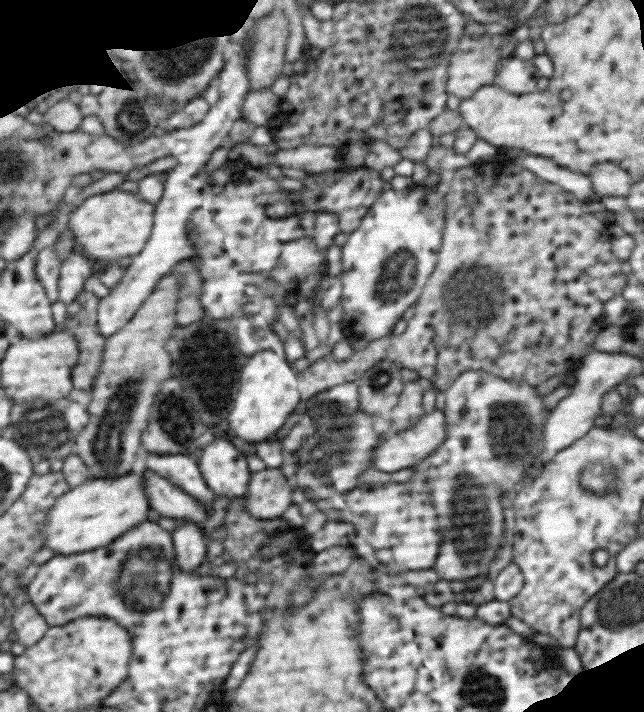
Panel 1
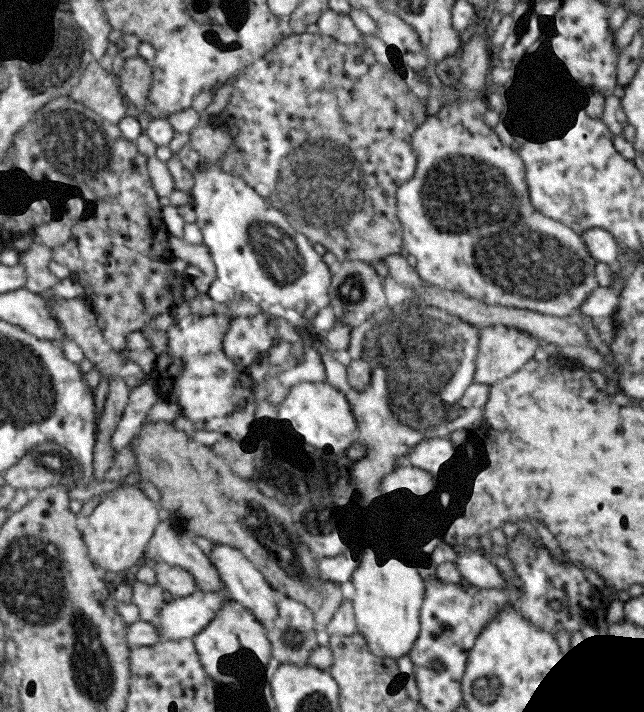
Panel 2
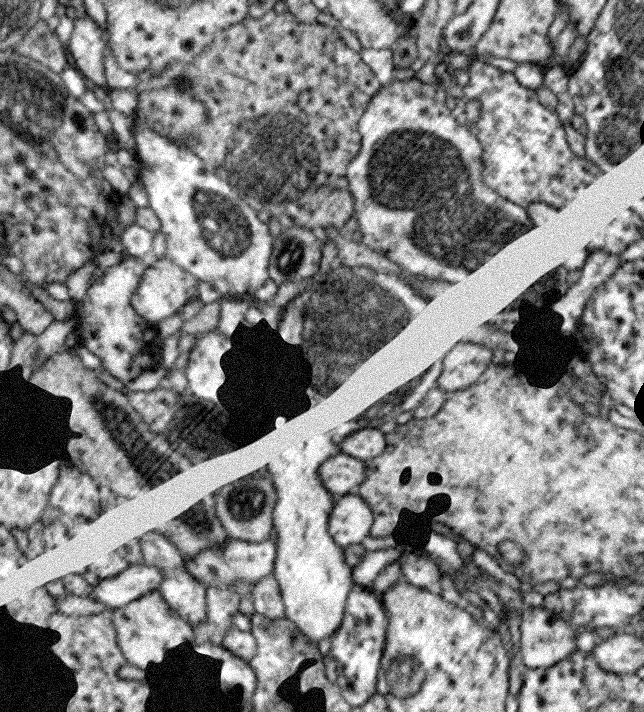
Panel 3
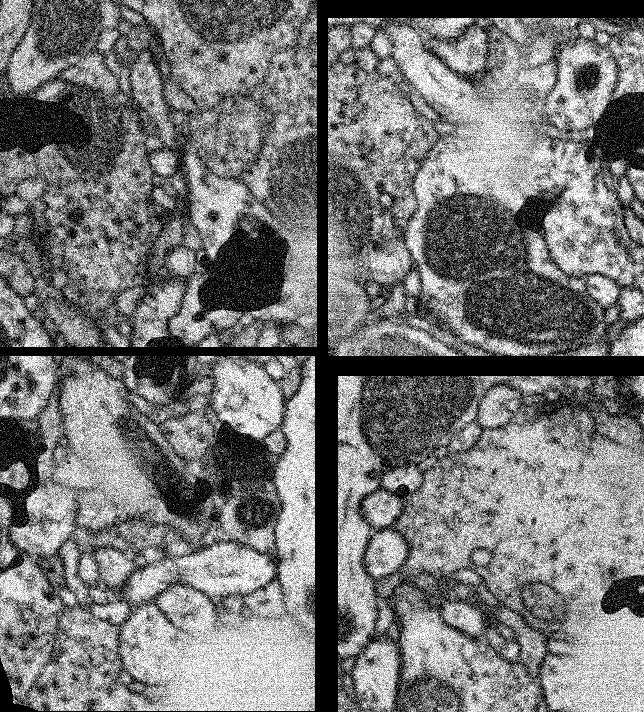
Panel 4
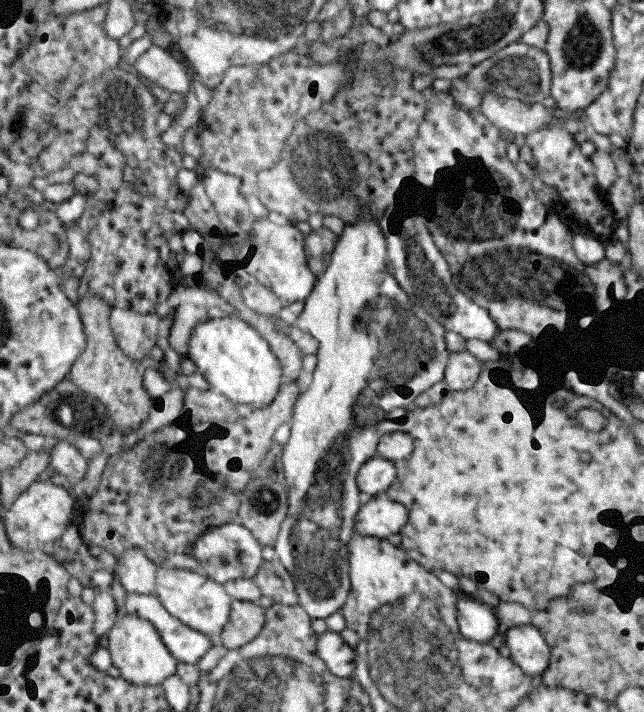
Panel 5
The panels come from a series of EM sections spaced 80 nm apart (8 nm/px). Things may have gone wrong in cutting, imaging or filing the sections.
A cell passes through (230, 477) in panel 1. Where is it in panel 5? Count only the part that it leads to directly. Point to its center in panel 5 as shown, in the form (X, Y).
(378, 476)

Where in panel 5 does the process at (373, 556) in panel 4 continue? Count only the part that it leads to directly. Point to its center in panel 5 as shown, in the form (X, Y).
(379, 518)

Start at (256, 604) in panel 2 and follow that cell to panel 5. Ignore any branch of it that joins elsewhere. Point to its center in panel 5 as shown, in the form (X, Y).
(204, 605)

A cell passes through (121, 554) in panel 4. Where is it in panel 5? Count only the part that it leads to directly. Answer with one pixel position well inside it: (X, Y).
(138, 573)

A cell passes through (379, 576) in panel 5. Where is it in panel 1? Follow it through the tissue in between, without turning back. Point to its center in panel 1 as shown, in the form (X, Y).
(71, 672)

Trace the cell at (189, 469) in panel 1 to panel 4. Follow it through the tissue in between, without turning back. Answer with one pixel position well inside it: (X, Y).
(228, 568)

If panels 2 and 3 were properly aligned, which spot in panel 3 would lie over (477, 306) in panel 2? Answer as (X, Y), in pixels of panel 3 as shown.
(416, 277)

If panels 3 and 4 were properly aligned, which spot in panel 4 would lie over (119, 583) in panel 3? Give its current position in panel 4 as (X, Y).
(122, 585)

